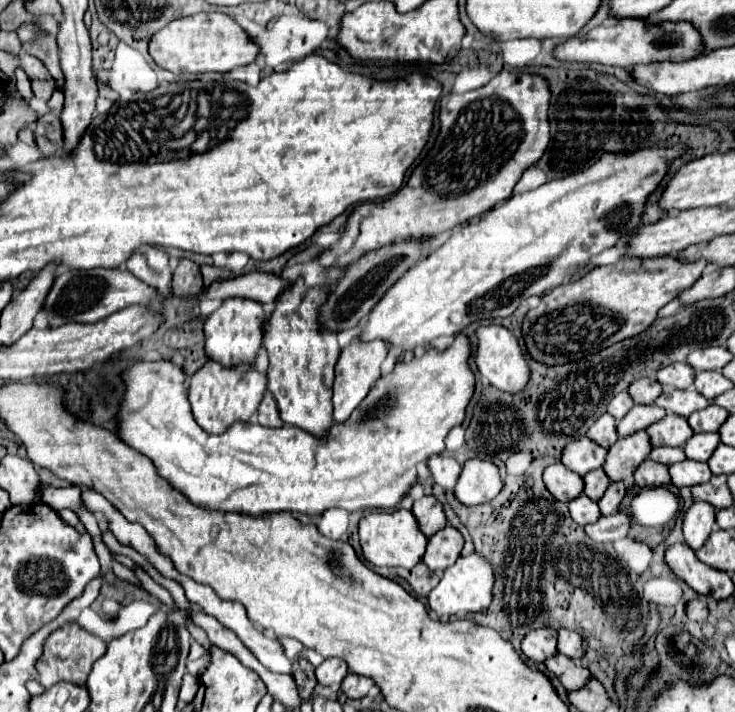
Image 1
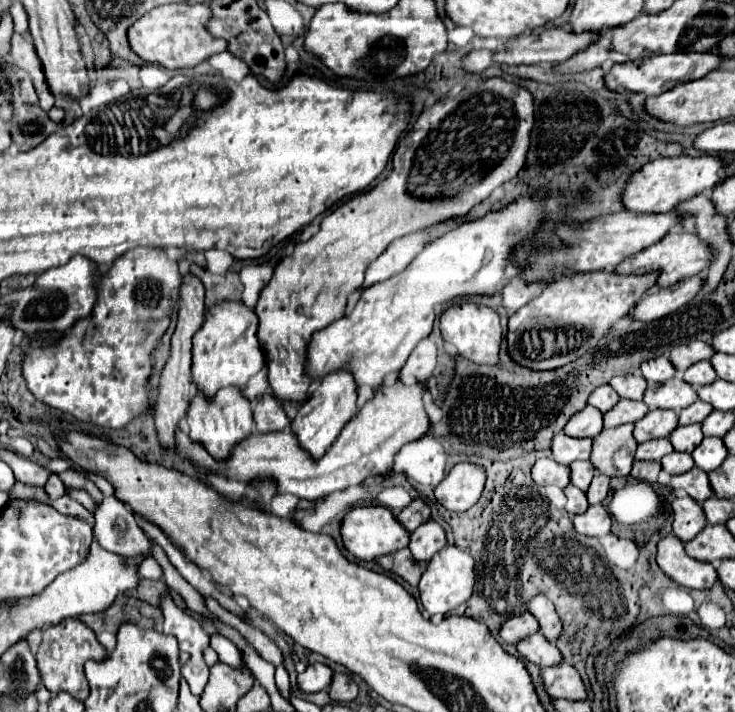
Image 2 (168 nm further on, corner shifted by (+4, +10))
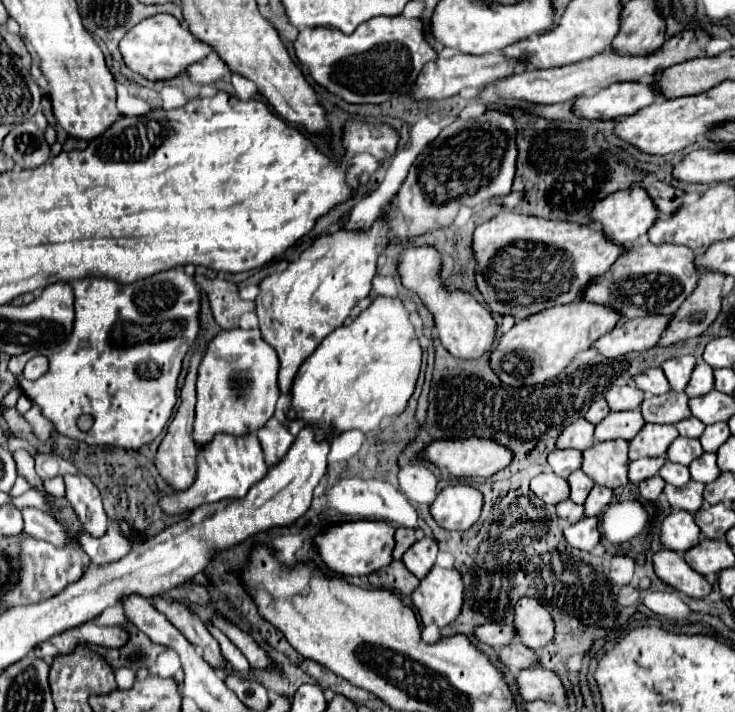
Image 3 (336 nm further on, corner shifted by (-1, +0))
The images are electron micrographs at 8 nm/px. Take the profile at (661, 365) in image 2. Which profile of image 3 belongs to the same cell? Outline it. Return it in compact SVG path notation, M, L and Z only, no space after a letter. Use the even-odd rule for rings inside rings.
M648 369L636 375L634 381L644 393L650 393L650 395L664 395L666 391L670 391L670 383L662 369Z

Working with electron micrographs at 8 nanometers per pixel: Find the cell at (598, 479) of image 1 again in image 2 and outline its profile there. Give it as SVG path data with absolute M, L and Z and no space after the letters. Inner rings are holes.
M573 461L573 465L571 465L571 483L575 487L579 487L581 491L587 491L587 487L593 479L593 473L595 473L595 469L593 469L591 461Z

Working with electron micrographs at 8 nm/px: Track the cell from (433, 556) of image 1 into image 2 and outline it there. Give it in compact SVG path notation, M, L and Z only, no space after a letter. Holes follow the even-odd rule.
M427 521L409 535L409 551L415 561L427 563L439 549L445 547L445 531L439 523Z

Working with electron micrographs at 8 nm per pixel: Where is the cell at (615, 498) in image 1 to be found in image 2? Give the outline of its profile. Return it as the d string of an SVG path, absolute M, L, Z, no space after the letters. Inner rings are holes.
M597 473L597 475L593 477L589 489L587 489L587 501L589 501L589 505L601 503L601 501L607 497L607 493L609 493L609 477Z

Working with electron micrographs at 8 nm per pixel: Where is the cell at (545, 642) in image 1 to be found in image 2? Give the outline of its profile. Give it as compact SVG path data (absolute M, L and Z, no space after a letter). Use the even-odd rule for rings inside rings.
M521 613L517 617L507 619L501 627L499 627L499 635L505 643L515 645L521 637L527 637L529 633L537 633L539 631L539 623L531 613Z

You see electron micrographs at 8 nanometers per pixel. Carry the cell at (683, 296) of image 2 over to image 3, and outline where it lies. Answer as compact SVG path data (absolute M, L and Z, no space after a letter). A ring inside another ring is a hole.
M644 315L638 319L630 319L614 327L614 331L602 335L596 341L596 349L604 357L620 357L632 351L646 351L658 343L662 331L666 331L666 323L670 323L674 315Z

